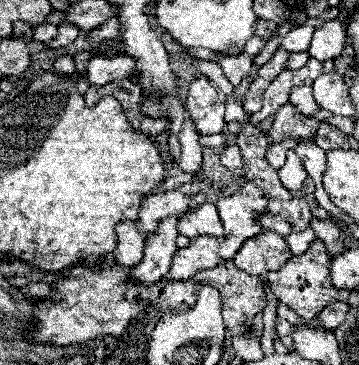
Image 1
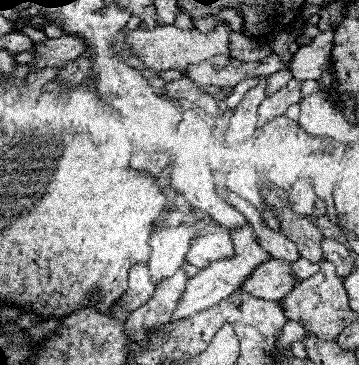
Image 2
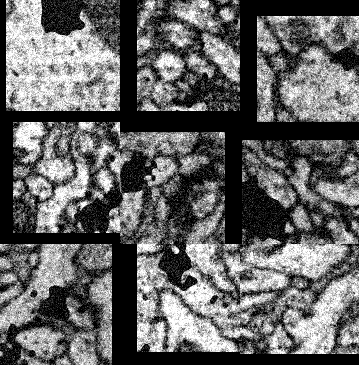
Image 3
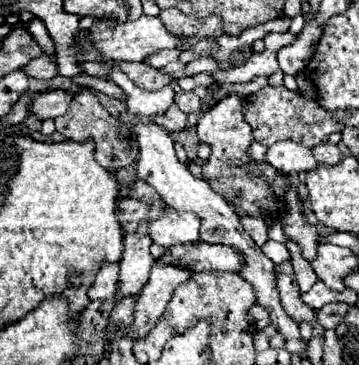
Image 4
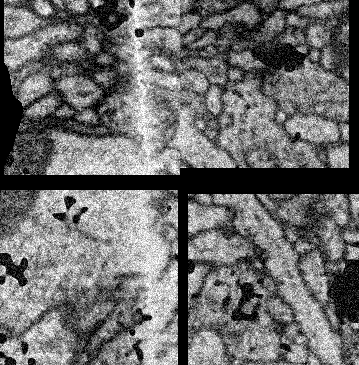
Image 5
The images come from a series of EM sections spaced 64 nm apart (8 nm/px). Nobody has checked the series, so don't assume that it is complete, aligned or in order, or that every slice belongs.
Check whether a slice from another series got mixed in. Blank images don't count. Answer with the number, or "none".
none

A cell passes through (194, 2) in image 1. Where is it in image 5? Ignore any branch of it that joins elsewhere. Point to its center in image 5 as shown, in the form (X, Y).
(171, 11)

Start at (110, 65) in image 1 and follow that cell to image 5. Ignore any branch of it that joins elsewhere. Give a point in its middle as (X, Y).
(79, 91)

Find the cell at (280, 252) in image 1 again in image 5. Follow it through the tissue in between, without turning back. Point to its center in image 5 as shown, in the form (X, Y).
(211, 247)

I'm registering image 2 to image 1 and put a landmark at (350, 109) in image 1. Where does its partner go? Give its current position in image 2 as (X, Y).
(338, 124)

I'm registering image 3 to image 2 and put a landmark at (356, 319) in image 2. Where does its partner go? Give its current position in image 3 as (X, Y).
(33, 166)

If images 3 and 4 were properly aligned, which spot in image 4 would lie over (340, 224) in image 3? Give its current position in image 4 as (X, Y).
(238, 86)

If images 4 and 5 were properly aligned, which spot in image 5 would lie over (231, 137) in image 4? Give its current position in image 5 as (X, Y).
(255, 104)

